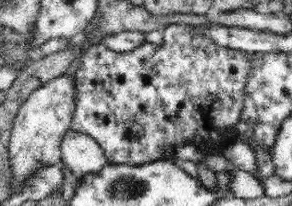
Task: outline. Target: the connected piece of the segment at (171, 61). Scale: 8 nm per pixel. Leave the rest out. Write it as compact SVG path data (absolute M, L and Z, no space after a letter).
M170 24L162 29L163 42L161 44L144 42L141 46L138 46L135 50L129 52L112 51L111 48L106 47L104 44L94 44L90 46L80 57L78 68L73 76L74 84L74 101L73 101L73 115L71 121L71 129L85 133L93 137L99 144L104 155L110 164L128 164L131 166L140 166L144 163L152 163L156 160L164 160L166 153L172 153L174 147L180 146L181 143L187 143L195 145L199 150L204 149L204 141L206 139L222 139L225 138L239 138L246 145L249 145L256 156L256 169L258 174L255 175L260 183L264 183L264 179L268 177L274 177L274 164L272 161L272 151L265 151L265 149L259 149L256 142L244 138L242 133L238 133L234 130L234 125L241 120L242 101L245 91L245 71L249 65L249 53L242 50L233 50L227 47L216 45L216 42L207 41L204 37L200 37L200 34L196 34L191 25L178 25Z

